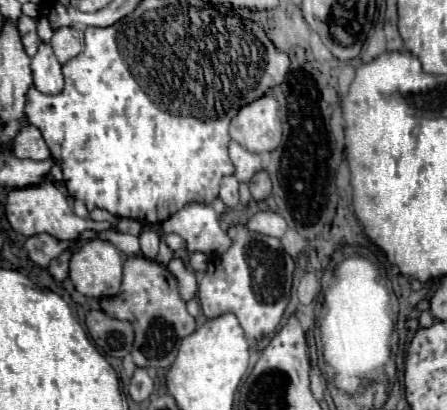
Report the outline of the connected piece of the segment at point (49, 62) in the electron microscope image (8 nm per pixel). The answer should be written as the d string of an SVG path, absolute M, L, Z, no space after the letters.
M47 43L39 45L37 55L31 59L31 71L37 91L47 95L57 95L63 91L65 79L61 73L61 63L55 59L55 53Z

